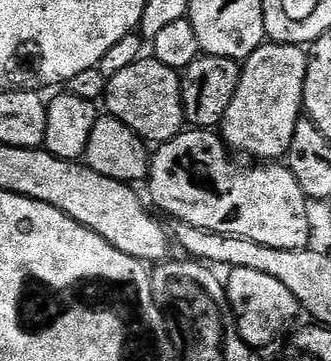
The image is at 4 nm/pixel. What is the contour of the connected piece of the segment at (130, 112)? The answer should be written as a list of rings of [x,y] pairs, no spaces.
[[[142,57],[140,62],[131,64],[131,68],[123,68],[123,72],[108,78],[103,97],[103,105],[109,109],[106,110],[108,117],[122,122],[146,144],[170,142],[186,125],[181,77],[178,71],[159,64],[156,58]]]

